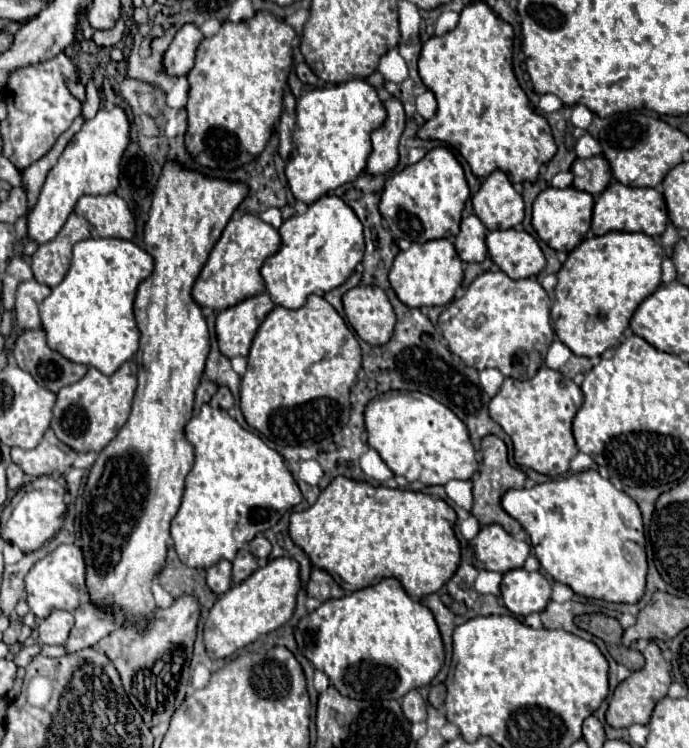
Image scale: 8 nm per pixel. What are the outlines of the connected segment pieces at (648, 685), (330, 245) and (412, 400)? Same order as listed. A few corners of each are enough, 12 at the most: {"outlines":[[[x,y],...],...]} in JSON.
{"outlines":[[[659,646],[645,648],[647,664],[613,692],[613,728],[649,724],[667,696],[671,676]],[[339,196],[285,220],[261,274],[301,308],[363,260],[363,224]],[[420,392],[365,410],[395,476],[447,484],[477,472],[467,426]]]}

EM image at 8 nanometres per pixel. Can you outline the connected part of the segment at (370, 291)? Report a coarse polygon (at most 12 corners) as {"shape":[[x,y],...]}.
{"shape":[[355,286],[343,306],[357,336],[389,342],[397,316],[379,286]]}

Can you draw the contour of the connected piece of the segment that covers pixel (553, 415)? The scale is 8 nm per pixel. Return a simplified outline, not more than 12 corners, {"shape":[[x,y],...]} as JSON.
{"shape":[[541,366],[505,378],[491,418],[519,466],[561,476],[581,388]]}

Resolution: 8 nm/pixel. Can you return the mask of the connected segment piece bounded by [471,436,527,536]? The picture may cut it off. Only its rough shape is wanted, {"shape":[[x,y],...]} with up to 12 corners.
{"shape":[[497,436],[481,442],[483,468],[473,476],[471,514],[517,534],[521,524],[501,508],[505,488],[523,488]]}

